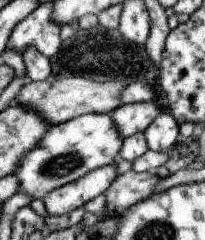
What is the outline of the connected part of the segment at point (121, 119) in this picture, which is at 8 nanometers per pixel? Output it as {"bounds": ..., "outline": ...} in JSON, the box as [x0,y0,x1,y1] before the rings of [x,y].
{"bounds":[109,102,161,139],"outline":[[[139,102],[133,104],[120,104],[113,111],[109,111],[109,117],[122,139],[130,137],[137,132],[143,132],[161,110],[155,103]]]}

